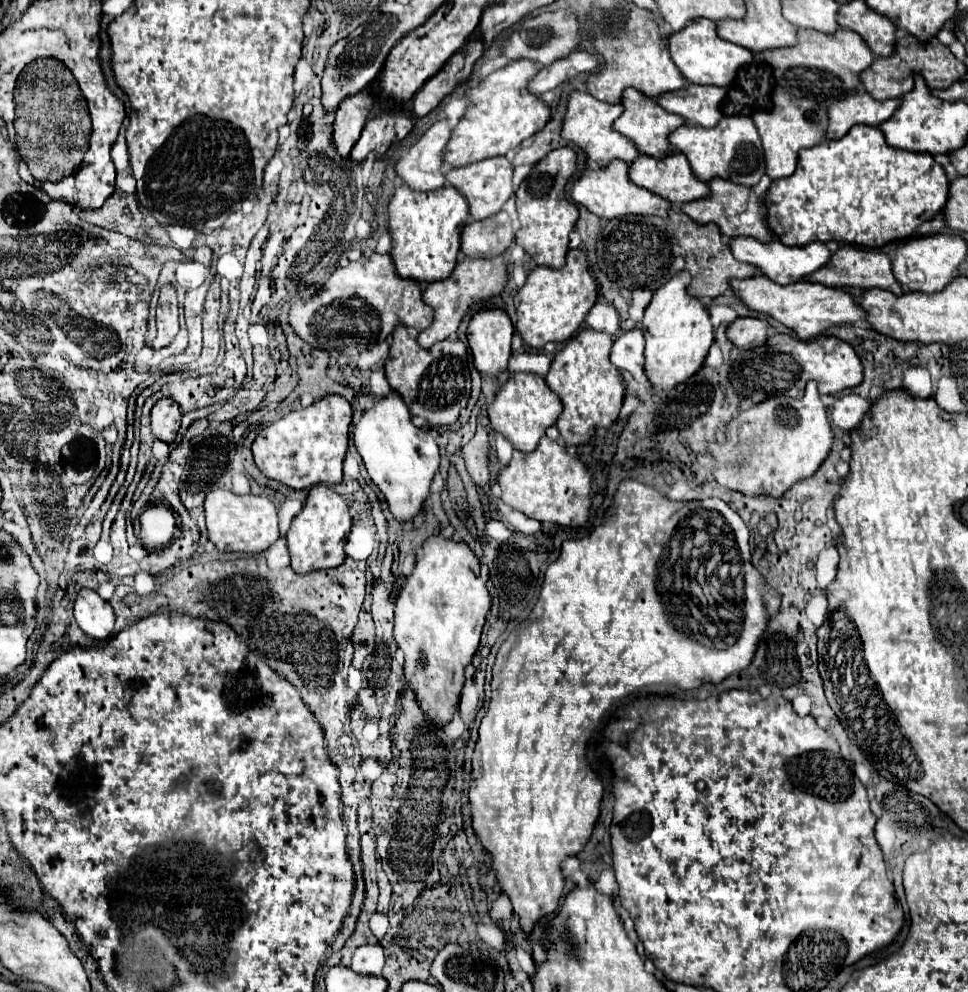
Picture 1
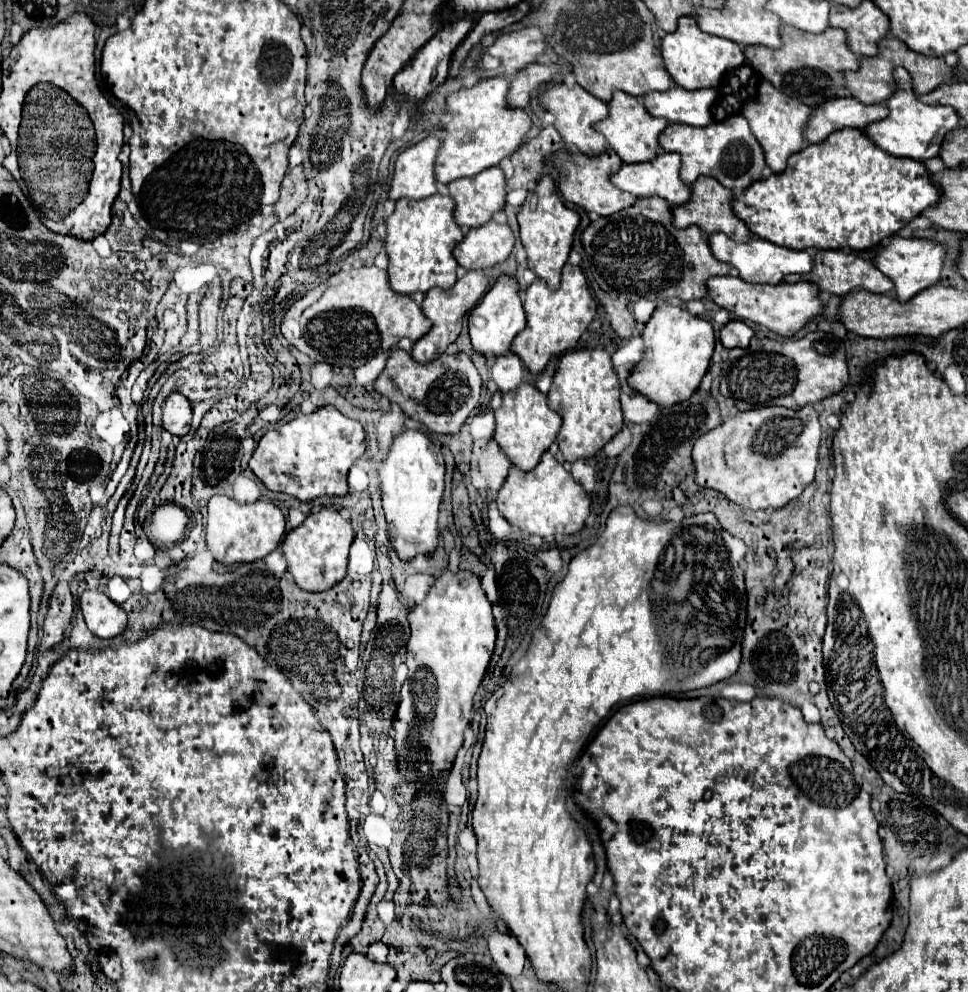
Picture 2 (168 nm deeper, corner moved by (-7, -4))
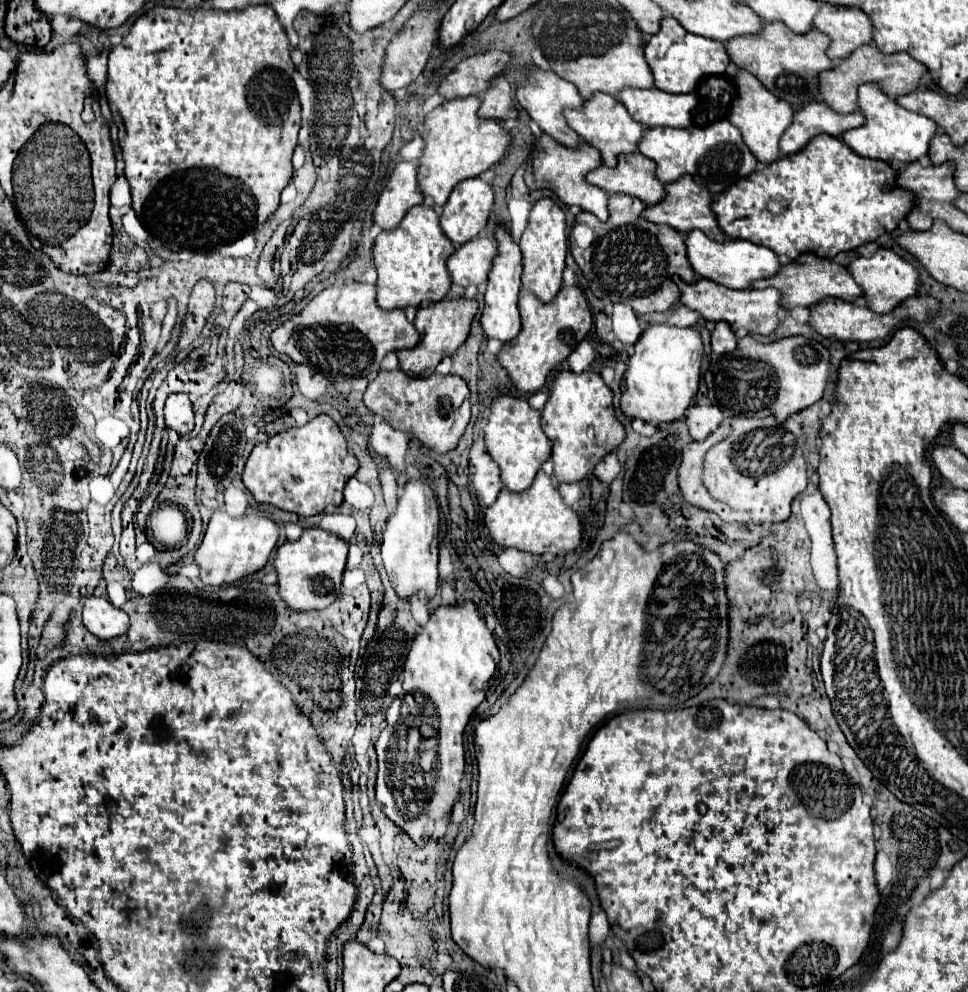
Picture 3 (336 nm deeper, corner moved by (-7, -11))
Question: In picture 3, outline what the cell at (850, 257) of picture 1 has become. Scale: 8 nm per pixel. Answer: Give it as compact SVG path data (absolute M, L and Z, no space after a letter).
M813 252L809 254L801 254L795 260L785 260L783 268L779 270L777 276L773 278L765 278L759 282L753 282L755 288L777 288L783 294L783 306L785 308L795 308L795 306L813 306L819 304L821 300L825 300L827 296L835 296L841 298L845 302L857 302L859 298L863 298L863 288L859 284L855 284L853 276L849 274L849 270L841 264L835 264L827 258L815 256Z

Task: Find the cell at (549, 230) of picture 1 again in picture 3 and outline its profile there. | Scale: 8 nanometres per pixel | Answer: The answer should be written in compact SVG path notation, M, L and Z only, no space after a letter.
M541 198L533 204L531 216L527 222L527 228L521 236L519 248L523 254L523 278L521 284L531 290L539 300L551 302L559 288L561 288L561 274L565 268L565 256L567 256L567 224L565 224L565 212L549 198Z

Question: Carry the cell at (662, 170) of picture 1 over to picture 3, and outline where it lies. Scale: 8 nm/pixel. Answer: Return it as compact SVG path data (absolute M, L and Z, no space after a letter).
M625 154L615 168L601 166L587 174L587 182L603 188L609 194L629 194L643 200L647 206L665 200L665 184L657 180L655 160L641 154Z

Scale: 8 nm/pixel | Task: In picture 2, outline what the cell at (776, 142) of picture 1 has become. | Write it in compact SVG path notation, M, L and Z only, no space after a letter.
M759 77L759 85L757 85L757 93L753 95L755 99L749 99L745 103L745 107L741 107L741 115L749 121L751 133L755 135L755 139L761 143L763 153L765 153L765 161L771 167L773 173L781 173L785 169L787 159L801 151L805 139L803 129L805 129L805 121L809 119L811 109L807 105L803 105L797 99L785 97L781 91L773 89L773 85L769 85L767 79Z

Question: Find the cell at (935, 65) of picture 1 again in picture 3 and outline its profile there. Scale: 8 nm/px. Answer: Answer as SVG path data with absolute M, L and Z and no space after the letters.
M861 46L857 48L849 58L841 60L833 70L821 72L821 94L825 104L829 104L833 110L841 114L857 112L857 88L865 82L879 82L881 88L891 96L899 98L903 94L909 94L919 88L919 80L929 74L929 70L913 60L907 52L897 52L897 54L883 54L875 46Z

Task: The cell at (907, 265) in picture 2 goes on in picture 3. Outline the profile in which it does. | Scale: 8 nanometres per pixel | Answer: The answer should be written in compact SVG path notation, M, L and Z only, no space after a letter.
M879 248L869 258L859 256L849 264L849 272L857 280L857 284L865 290L867 306L877 314L891 312L893 308L897 308L897 304L905 302L911 296L917 296L919 290L919 270L909 260L897 256L893 250L887 248Z

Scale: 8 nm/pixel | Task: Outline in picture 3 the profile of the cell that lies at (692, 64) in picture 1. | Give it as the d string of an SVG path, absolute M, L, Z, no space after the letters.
M663 18L659 34L647 38L645 58L655 76L655 86L671 94L693 92L703 78L723 74L731 64L725 44L687 32L675 18Z

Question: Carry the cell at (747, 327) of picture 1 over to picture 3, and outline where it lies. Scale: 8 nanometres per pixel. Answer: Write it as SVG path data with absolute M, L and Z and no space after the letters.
M719 322L711 334L711 348L715 354L729 354L733 348L737 348L737 336L729 328L729 324Z

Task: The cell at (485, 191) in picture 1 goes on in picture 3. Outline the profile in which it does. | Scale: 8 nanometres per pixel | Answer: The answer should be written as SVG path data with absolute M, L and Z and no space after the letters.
M481 178L459 182L441 212L441 228L455 244L473 240L489 220L493 208L493 190Z

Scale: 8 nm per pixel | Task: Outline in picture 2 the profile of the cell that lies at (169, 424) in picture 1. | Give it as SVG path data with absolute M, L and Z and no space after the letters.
M171 393L167 399L165 399L165 405L163 405L163 427L173 433L173 435L179 435L183 437L189 427L191 427L191 403L187 401L185 395L181 393Z

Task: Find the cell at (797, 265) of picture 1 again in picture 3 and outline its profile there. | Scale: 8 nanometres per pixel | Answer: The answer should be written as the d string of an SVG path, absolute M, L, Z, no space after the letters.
M691 230L687 234L685 244L687 244L687 256L689 256L693 270L699 276L709 278L717 284L723 284L727 288L747 290L747 288L751 288L751 284L755 280L771 278L781 270L781 260L775 252L771 252L765 246L747 242L747 240L727 240L723 244L719 244L719 242L713 242L711 238L707 238L701 230Z

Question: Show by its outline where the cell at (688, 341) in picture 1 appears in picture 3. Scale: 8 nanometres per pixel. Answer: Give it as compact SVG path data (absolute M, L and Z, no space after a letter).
M671 324L649 326L635 344L635 354L629 358L623 382L621 382L621 410L629 418L641 418L653 426L661 422L673 422L683 418L691 400L697 394L701 380L701 362L703 362L703 340L697 328L679 328Z

